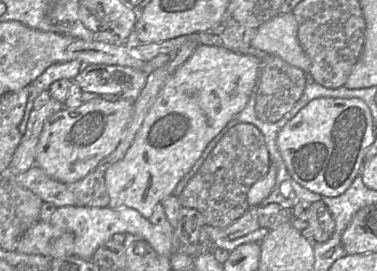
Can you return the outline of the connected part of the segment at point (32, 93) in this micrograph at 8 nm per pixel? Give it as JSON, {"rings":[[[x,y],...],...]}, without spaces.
{"rings":[[[75,59],[63,63],[55,63],[50,65],[45,71],[29,84],[29,96],[25,107],[25,113],[22,121],[18,126],[18,130],[23,135],[27,128],[27,123],[31,110],[33,109],[34,99],[54,82],[62,78],[73,80],[80,72],[80,60]]]}

